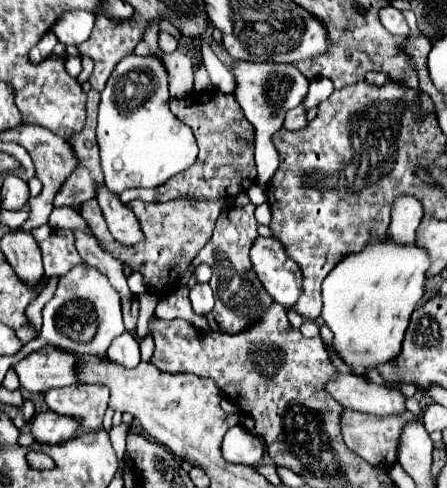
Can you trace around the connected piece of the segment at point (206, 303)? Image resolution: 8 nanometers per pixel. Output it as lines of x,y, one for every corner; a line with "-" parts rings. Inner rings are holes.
196,283
190,289
190,301
192,301
192,309
198,315
208,315
210,309
214,307
214,297
212,297
212,289
208,283

